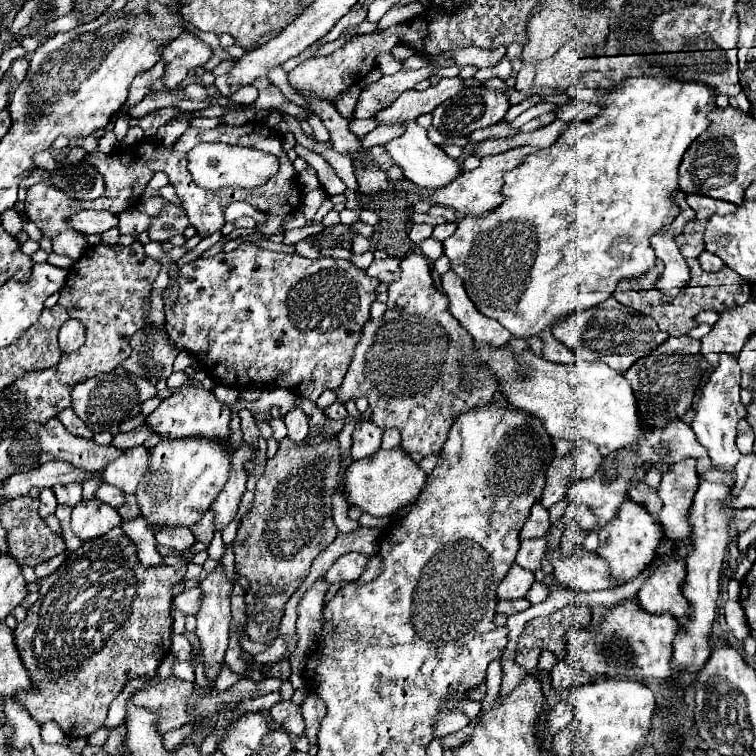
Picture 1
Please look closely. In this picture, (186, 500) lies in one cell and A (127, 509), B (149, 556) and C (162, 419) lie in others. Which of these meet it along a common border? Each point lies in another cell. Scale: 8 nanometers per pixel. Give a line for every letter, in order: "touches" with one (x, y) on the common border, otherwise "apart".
A: touches (137, 504)
B: touches (147, 522)
C: touches (196, 435)

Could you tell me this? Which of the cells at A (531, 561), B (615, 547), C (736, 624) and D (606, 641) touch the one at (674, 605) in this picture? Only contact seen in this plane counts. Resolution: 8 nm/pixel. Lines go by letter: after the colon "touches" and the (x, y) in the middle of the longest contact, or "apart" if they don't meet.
A: apart
B: touches (656, 550)
C: apart
D: touches (657, 613)

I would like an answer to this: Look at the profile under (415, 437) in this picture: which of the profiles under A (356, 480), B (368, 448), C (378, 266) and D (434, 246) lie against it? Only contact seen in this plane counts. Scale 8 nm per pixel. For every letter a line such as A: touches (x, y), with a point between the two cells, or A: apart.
A: touches (409, 453)
B: touches (378, 425)
C: touches (400, 274)
D: touches (426, 257)

